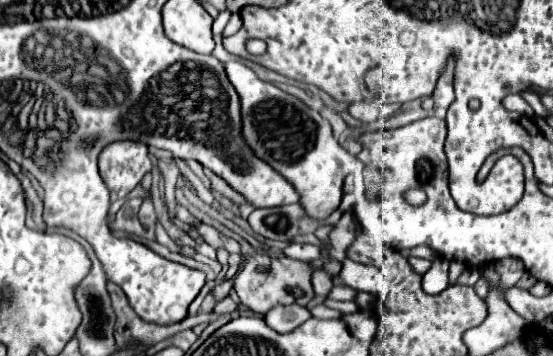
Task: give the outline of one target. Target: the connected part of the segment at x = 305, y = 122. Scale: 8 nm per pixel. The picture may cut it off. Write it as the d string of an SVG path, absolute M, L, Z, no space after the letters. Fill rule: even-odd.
M238 60L226 62L226 74L240 94L244 122L242 132L246 142L254 148L256 156L296 184L296 190L300 190L300 204L310 216L316 216L316 220L328 218L334 210L338 210L342 200L342 156L346 156L346 150L332 136L326 118L316 110L302 106L296 96L260 80L254 70Z

